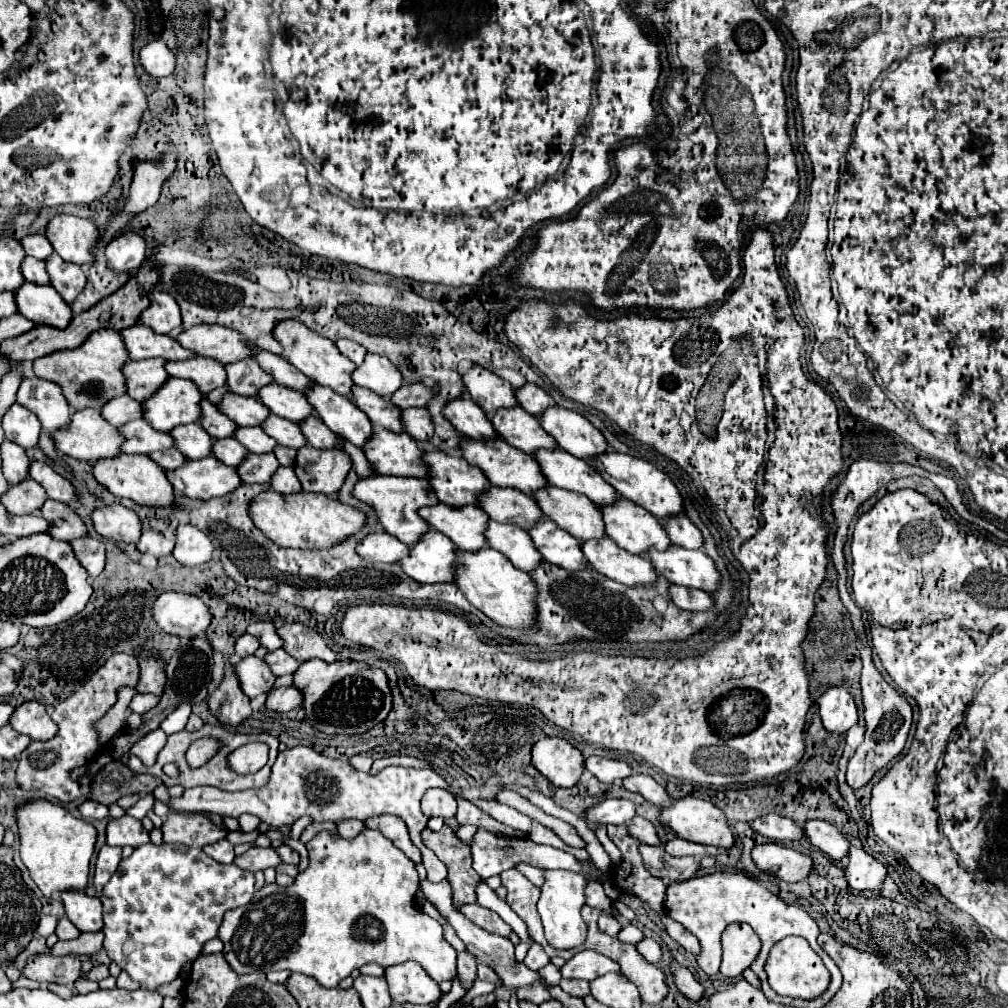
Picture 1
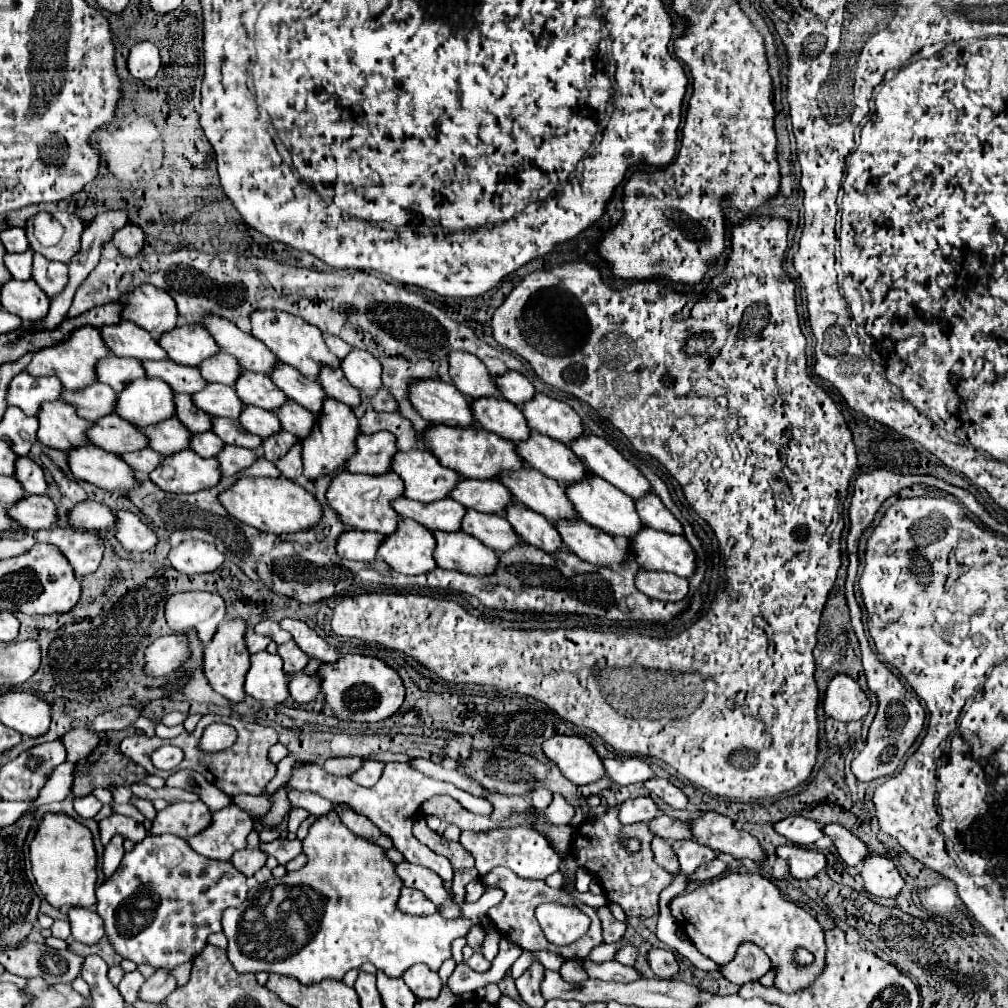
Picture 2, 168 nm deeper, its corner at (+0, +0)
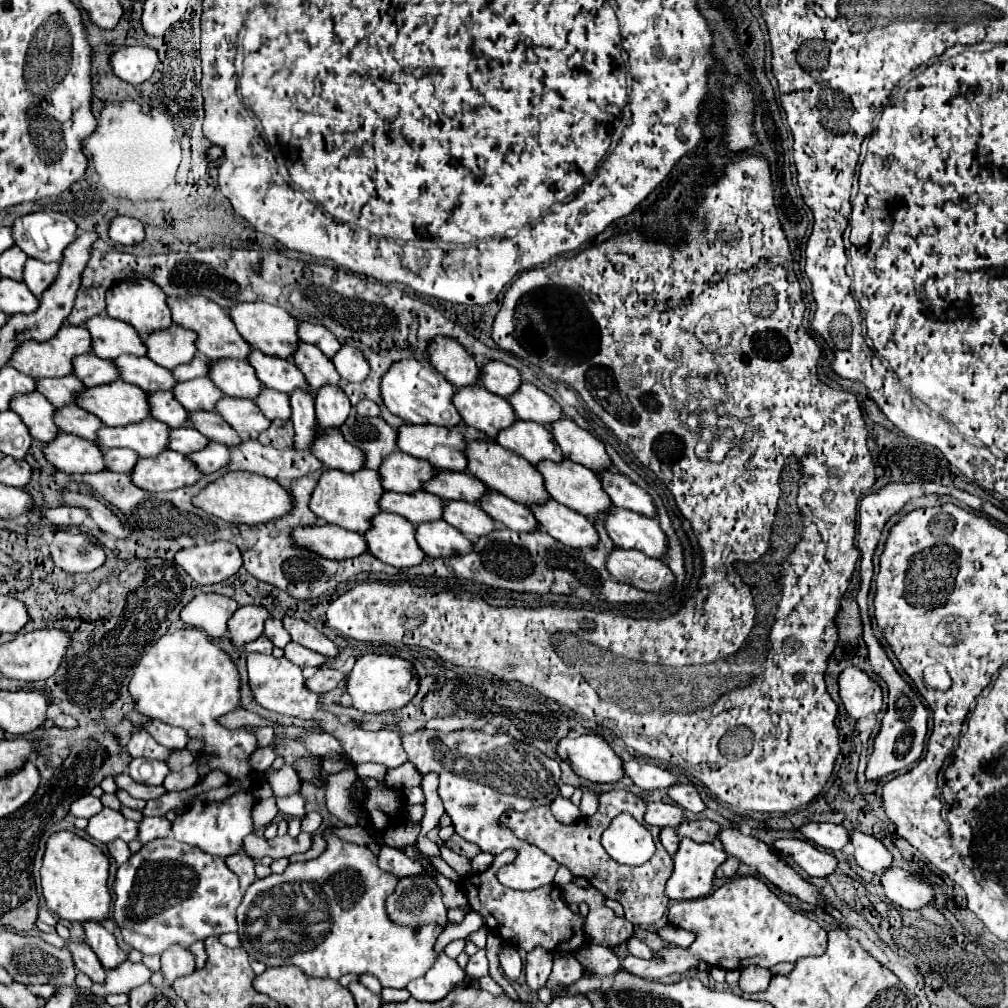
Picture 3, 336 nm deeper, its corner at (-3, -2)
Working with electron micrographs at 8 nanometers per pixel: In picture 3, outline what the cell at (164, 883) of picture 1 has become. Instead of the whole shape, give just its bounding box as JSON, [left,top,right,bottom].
[112,837,244,955]

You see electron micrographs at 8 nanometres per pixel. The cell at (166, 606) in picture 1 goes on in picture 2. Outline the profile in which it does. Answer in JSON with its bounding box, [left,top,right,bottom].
[165,591,225,645]

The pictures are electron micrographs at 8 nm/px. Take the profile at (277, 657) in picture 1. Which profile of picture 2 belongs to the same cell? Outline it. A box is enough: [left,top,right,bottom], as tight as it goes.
[279,641,309,675]

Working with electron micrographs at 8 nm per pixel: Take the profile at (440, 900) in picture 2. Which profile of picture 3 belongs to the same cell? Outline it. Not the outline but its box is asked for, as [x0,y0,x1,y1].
[378,845,424,879]

